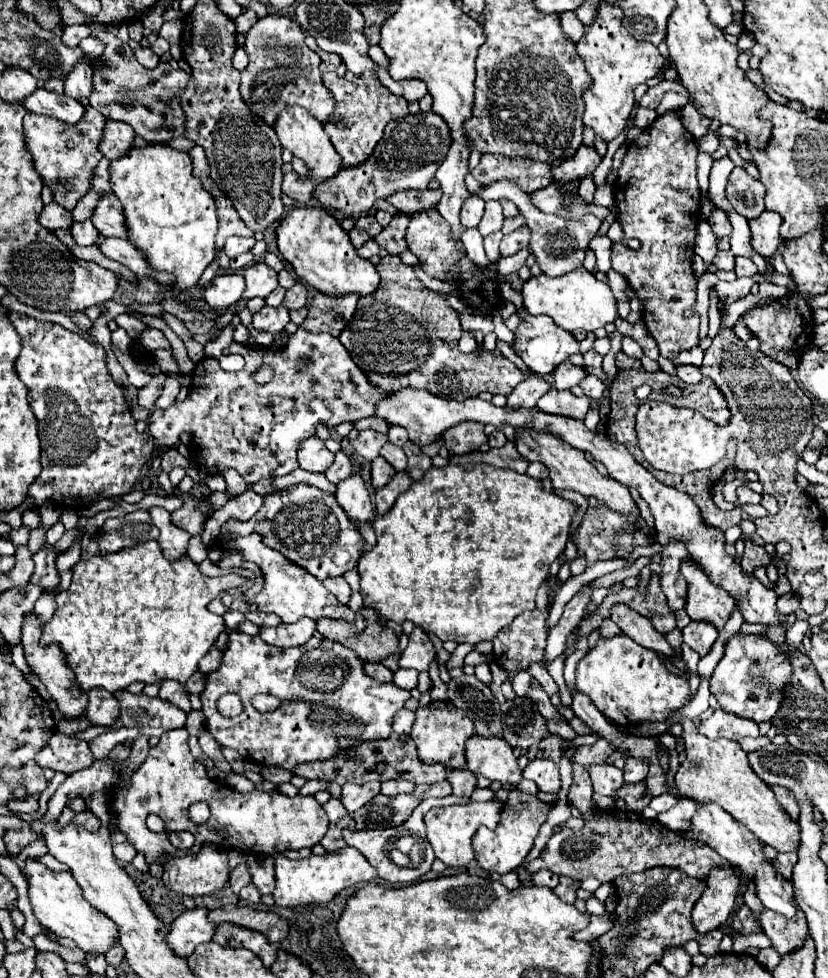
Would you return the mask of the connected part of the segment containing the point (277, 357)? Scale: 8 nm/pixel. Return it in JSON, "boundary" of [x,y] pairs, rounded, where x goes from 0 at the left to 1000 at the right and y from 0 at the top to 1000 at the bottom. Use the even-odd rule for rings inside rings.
{"boundary":[[[360,334],[343,355],[280,351],[271,357],[271,363],[280,361],[295,365],[297,373],[292,379],[275,381],[266,375],[263,367],[244,367],[234,377],[227,406],[203,418],[186,418],[179,428],[179,441],[196,457],[208,457],[215,453],[217,443],[229,443],[237,475],[254,486],[285,480],[297,496],[348,486],[360,480],[357,461],[362,453],[379,447],[384,435],[403,437],[447,426],[457,408],[466,406],[466,400],[447,396],[442,383],[423,367],[411,347],[394,340],[377,343]],[[365,365],[372,365],[374,373],[370,379],[357,379]],[[316,373],[331,377],[324,394],[309,394],[304,388],[307,379]]]}

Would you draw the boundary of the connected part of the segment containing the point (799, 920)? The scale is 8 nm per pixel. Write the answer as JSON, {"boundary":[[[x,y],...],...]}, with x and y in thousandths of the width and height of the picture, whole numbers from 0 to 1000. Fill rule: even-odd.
{"boundary":[[[923,929],[918,936],[918,946],[942,976],[964,970],[971,964],[971,958],[976,956],[973,938],[966,929],[957,940],[949,940],[930,929]]]}

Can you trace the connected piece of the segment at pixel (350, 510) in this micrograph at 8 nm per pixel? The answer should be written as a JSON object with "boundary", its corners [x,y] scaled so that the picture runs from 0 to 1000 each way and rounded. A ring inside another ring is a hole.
{"boundary":[[[425,486],[418,494],[411,494],[406,500],[406,510],[420,531],[435,539],[435,535],[447,535],[452,529],[452,516],[437,488]]]}

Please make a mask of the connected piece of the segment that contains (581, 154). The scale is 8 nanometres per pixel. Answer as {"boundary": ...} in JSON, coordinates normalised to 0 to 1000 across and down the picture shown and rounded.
{"boundary":[[[700,150],[698,152],[698,158],[693,158],[693,163],[686,163],[684,167],[679,167],[676,171],[667,173],[667,183],[669,183],[669,189],[671,191],[684,191],[686,187],[693,187],[693,185],[703,185],[705,181],[715,179],[717,173],[725,169],[725,161],[720,156],[720,152],[713,152],[713,150]]]}

